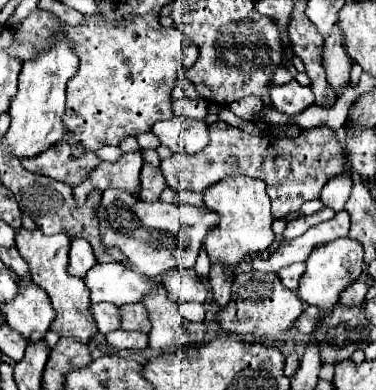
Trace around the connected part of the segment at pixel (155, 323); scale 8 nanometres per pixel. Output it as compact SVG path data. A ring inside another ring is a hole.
M155 284L155 288L141 300L149 312L151 332L149 346L153 350L167 350L171 346L190 347L202 343L206 333L204 323L189 323L181 316L179 306L165 296L165 288Z

